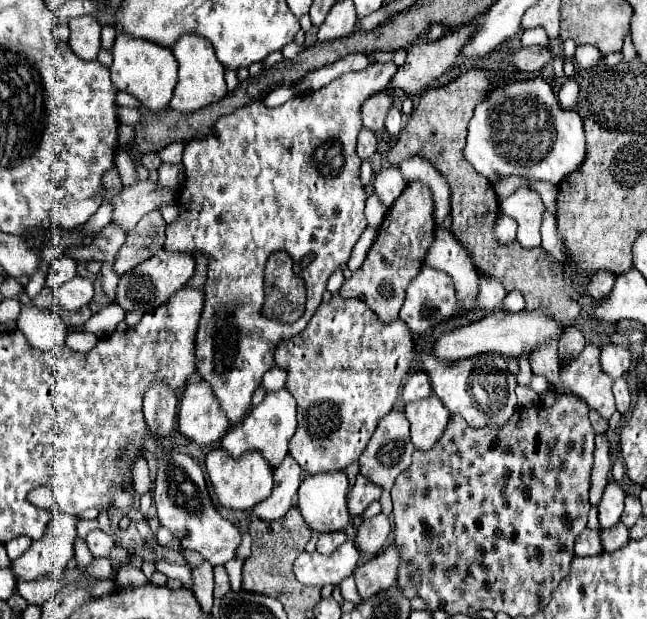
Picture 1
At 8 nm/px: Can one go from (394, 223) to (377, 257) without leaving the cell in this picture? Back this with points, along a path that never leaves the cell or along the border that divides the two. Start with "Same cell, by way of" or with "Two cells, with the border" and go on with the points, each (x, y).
Same cell, by way of (394, 240), (373, 253)

